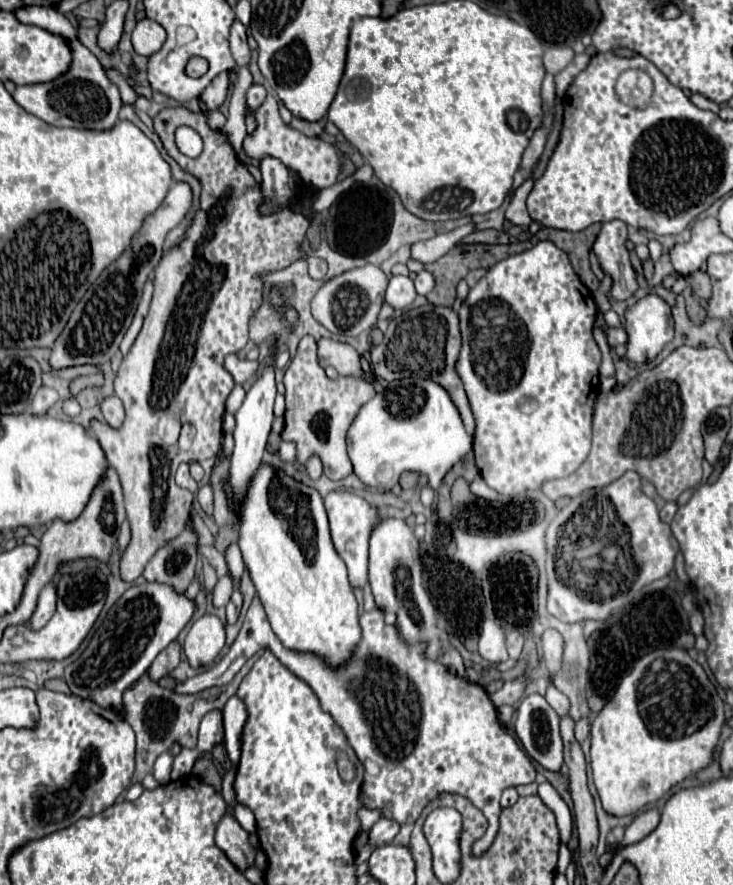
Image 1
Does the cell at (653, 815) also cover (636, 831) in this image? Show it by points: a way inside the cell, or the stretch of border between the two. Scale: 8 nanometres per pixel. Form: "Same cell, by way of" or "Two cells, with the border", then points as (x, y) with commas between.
Same cell, by way of (644, 824)

